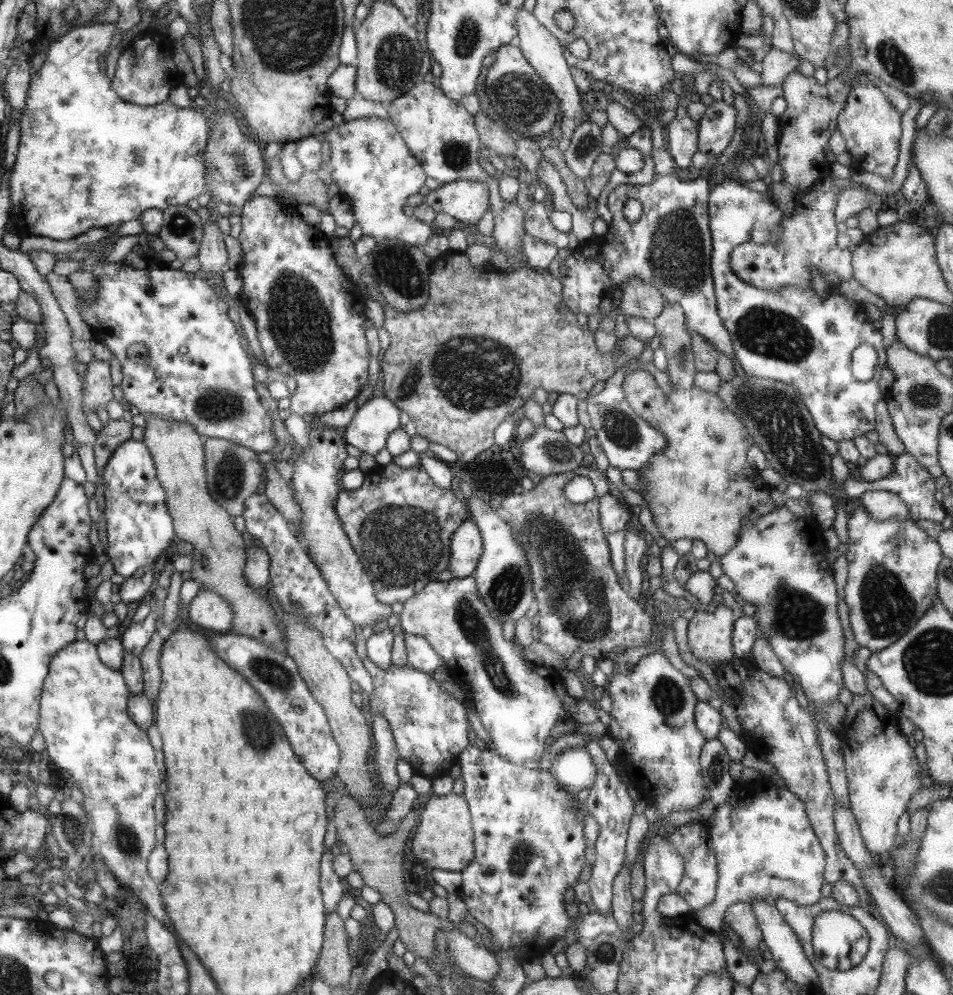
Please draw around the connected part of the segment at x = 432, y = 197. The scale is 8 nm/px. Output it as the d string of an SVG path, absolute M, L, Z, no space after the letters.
M460 179L430 190L425 203L437 214L456 218L459 226L474 227L489 209L488 190L486 182Z

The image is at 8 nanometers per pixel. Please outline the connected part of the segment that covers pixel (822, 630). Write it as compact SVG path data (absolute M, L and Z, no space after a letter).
M786 506L778 507L769 515L756 520L745 520L737 546L719 557L723 573L734 583L740 598L756 606L756 620L759 632L768 640L774 654L784 665L788 679L802 688L815 714L824 713L832 700L838 699L840 690L845 688L842 660L844 656L844 630L840 626L836 610L836 584L832 578L832 566L826 562L828 547L822 532L818 530L814 517L806 515L798 518Z

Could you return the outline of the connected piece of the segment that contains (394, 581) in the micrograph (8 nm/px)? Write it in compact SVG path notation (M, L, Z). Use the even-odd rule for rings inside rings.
M393 462L386 466L379 465L366 472L364 482L358 490L342 489L337 496L337 516L349 535L366 572L372 576L377 598L384 605L395 602L405 603L426 586L438 580L440 572L450 566L453 556L454 531L468 518L468 508L458 500L452 490L442 488L432 479L420 464L414 468L400 468Z

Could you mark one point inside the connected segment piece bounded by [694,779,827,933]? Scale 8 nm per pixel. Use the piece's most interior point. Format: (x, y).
(766, 846)

